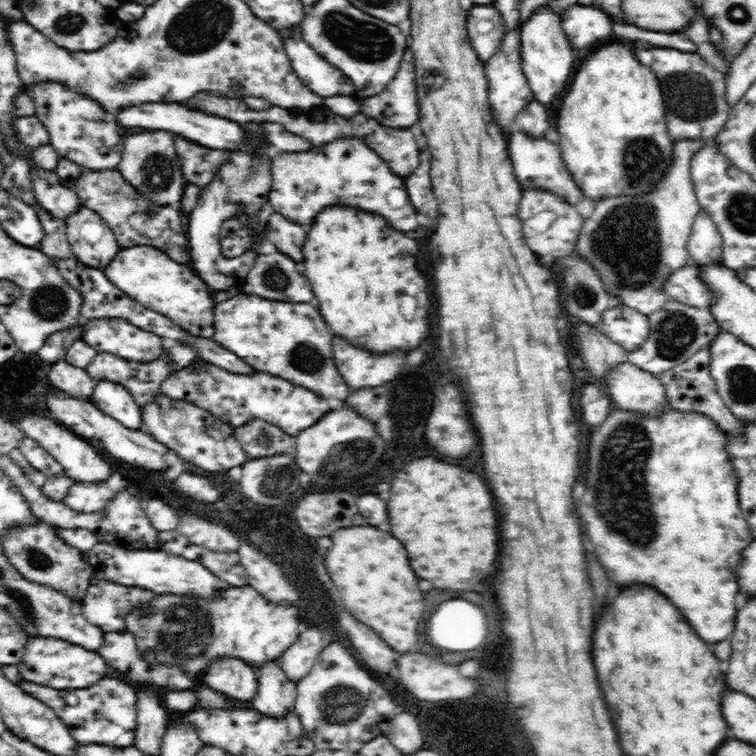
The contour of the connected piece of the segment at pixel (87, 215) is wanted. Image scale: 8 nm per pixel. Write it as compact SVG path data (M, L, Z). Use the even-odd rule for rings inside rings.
M82 206L65 222L66 236L74 256L90 268L102 271L108 268L121 248L99 213Z

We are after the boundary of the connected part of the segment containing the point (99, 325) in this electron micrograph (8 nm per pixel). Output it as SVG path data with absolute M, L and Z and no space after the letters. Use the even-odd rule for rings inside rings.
M102 317L83 319L80 323L80 339L91 346L97 354L115 354L118 358L146 364L163 356L162 338L153 332L130 324L125 318Z

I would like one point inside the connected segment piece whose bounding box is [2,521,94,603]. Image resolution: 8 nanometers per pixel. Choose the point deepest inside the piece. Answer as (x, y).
(38, 553)

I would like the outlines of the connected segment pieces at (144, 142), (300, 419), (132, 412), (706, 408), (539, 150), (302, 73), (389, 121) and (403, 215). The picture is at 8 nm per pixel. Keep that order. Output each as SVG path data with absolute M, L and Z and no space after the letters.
M142 132L124 138L123 152L117 171L123 179L139 192L140 196L147 196L152 204L170 204L178 206L181 199L186 177L182 172L182 164L175 153L175 139L170 132Z
M198 358L192 360L186 368L168 376L160 383L159 389L161 394L172 400L187 401L203 408L212 416L222 418L224 424L229 424L234 429L259 418L294 437L316 424L325 413L336 406L332 404L333 401L280 376L269 375L264 371L236 374Z
M96 382L92 401L104 414L114 418L130 430L140 430L149 434L147 427L142 428L142 410L133 396L119 384L113 382Z
M709 346L702 347L695 355L688 360L677 364L670 370L661 372L657 379L664 387L664 394L672 408L681 411L696 411L700 414L712 417L718 426L731 436L740 437L744 432L744 423L740 422L730 409L724 404L722 397L718 394L715 387L715 380L712 378L709 367L710 350Z
M518 131L518 132L512 133L511 136L508 138L508 152L510 152L510 160L512 160L512 168L513 168L513 172L515 173L516 180L519 181L523 191L543 190L544 192L551 192L552 194L559 196L562 200L565 200L568 204L572 204L572 205L575 205L577 202L582 202L582 200L585 199L584 192L580 190L580 187L578 187L578 183L576 183L576 181L574 181L574 179L572 178L572 173L570 173L570 171L568 170L568 167L566 167L566 165L564 164L563 158L561 155L561 150L560 150L560 147L557 145L556 140L548 140L548 136L552 138L551 135L546 135L542 138L542 140L540 140L540 138L534 138L534 140L532 140L532 137L528 137L528 135L524 135L524 133Z
M299 26L283 41L286 55L301 84L324 99L353 95L355 88L348 76L320 57L320 54L302 39L301 33Z
M407 46L394 78L378 94L360 100L361 113L392 129L409 130L418 122L419 102L412 59L412 50Z
M340 138L336 142L332 140L328 144L322 144L320 148L310 148L308 151L274 151L271 158L271 177L271 191L267 196L270 210L283 214L300 226L310 226L312 220L330 205L347 205L347 208L360 208L362 212L376 212L378 216L384 216L384 220L388 220L388 224L392 224L392 228L396 228L398 232L412 232L420 226L417 211L409 200L404 178L396 176L387 161L374 149L368 148L366 141L358 138Z

